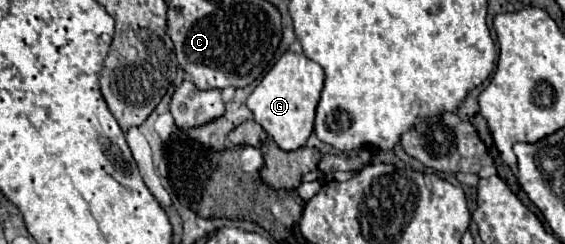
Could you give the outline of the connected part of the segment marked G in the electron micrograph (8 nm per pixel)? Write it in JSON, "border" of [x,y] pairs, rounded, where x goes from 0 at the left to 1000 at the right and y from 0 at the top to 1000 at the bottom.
{"border":[[[508,205],[469,303],[469,320],[451,352],[451,369],[437,402],[437,443],[448,459],[451,500],[465,516],[465,533],[494,590],[497,615],[526,615],[543,582],[554,541],[558,451],[568,402],[572,336],[575,295],[561,254],[547,246],[536,221]]]}

